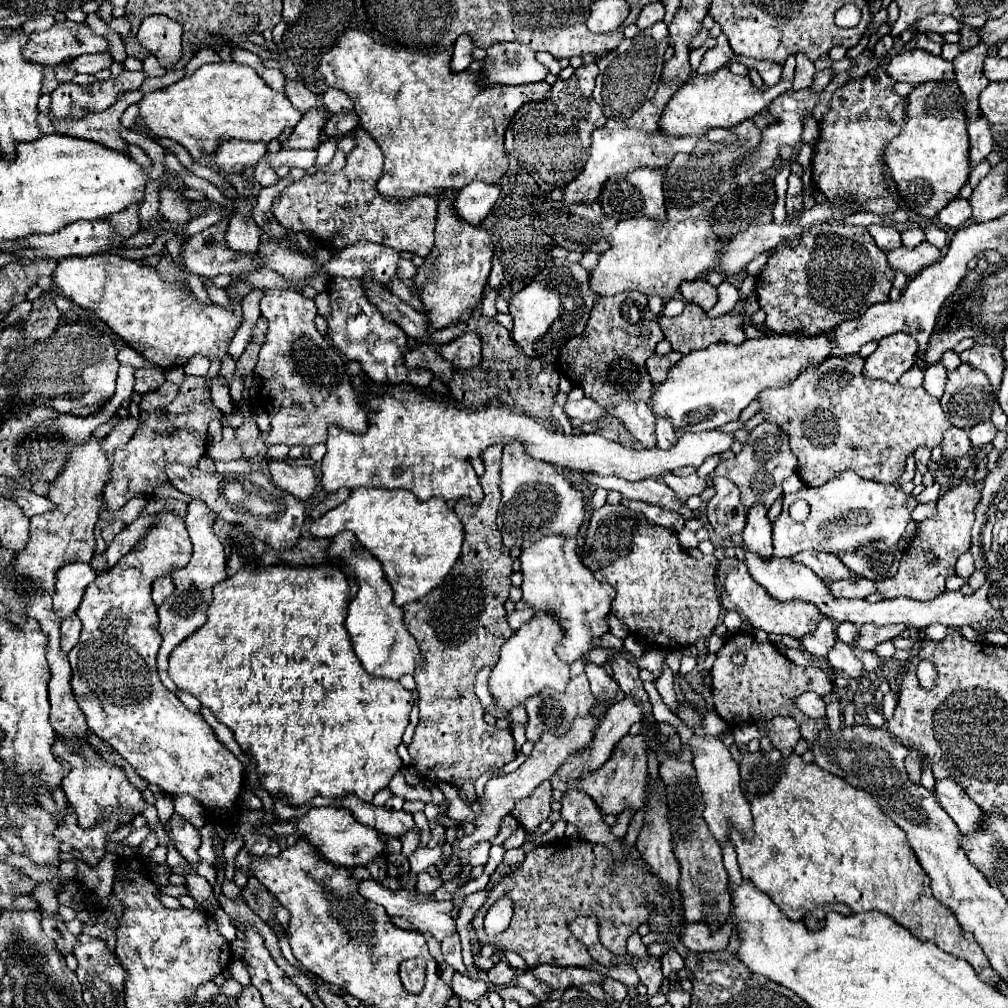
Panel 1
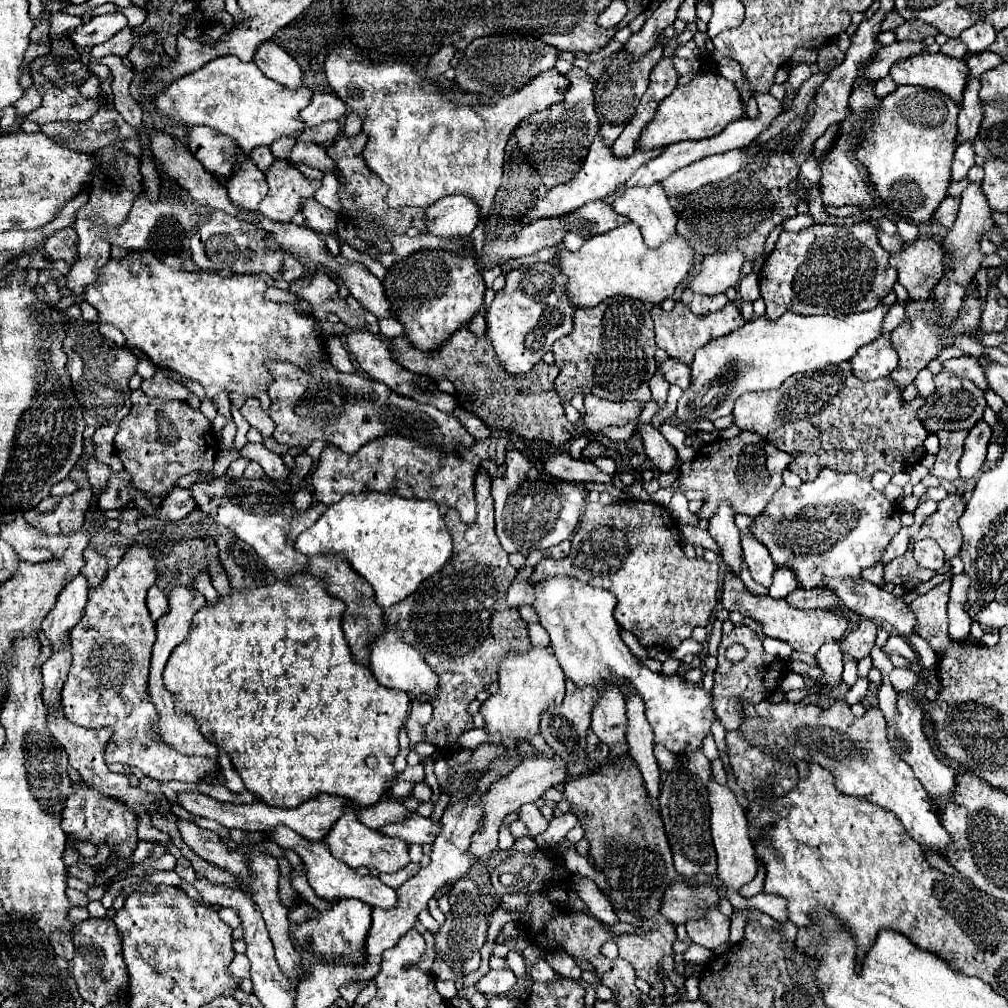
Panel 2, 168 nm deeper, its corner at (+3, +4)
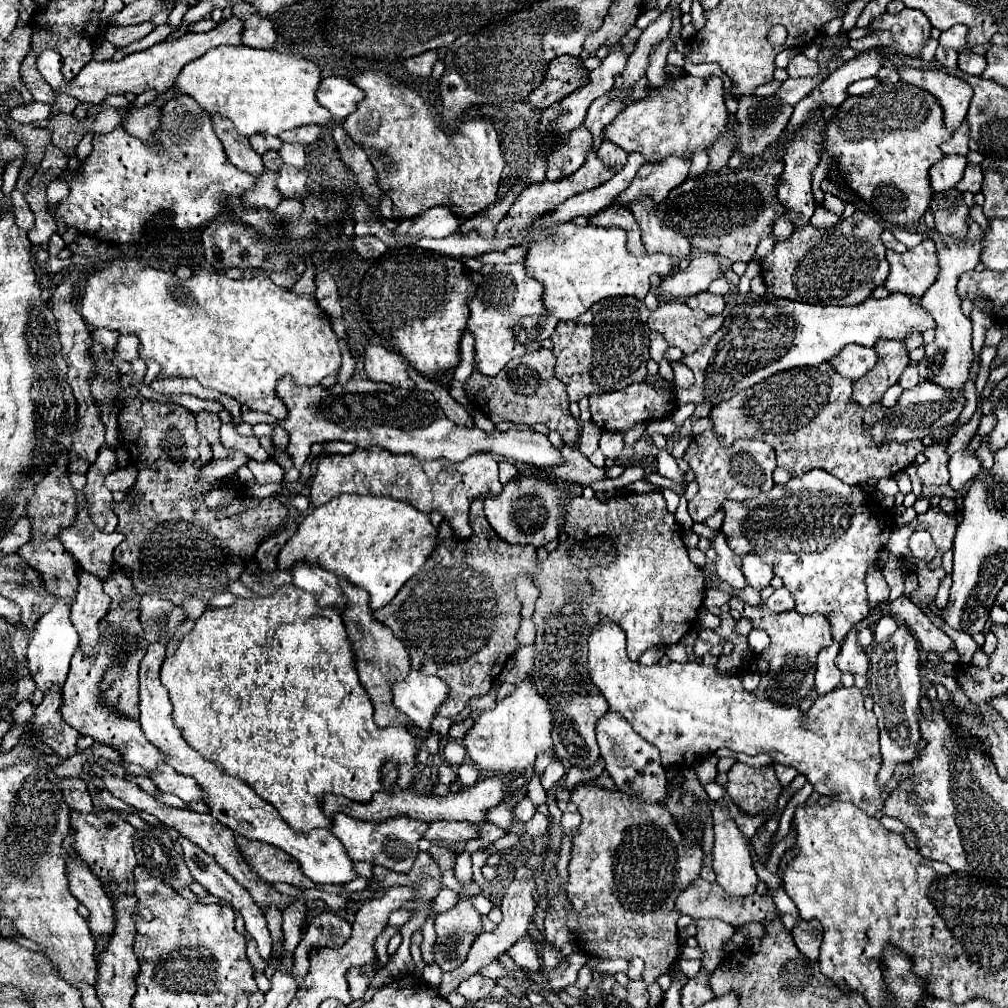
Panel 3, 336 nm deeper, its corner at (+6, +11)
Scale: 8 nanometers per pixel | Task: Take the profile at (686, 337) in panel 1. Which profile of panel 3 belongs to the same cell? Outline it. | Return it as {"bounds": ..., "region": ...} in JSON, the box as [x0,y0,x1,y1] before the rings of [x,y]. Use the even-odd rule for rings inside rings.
{"bounds":[648,301,724,355],"region":[[[662,301],[654,313],[650,313],[648,327],[652,331],[658,331],[664,335],[668,345],[676,345],[684,351],[684,355],[690,355],[702,347],[702,339],[708,339],[712,333],[716,333],[722,327],[724,315],[706,315],[702,317],[702,311],[690,309],[684,301]]]}

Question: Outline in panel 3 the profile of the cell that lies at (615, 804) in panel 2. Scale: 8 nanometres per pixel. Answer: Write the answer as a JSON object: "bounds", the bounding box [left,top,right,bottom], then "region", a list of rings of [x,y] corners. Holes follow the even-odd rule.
{"bounds":[566,785,704,983],"region":[[[578,785],[572,791],[570,801],[576,803],[582,815],[582,823],[572,835],[566,881],[568,899],[574,905],[580,923],[578,949],[602,959],[622,957],[630,961],[640,957],[644,961],[642,979],[646,983],[654,983],[678,961],[680,939],[676,921],[680,913],[674,905],[678,893],[682,893],[694,879],[700,877],[704,851],[700,845],[686,849],[686,845],[682,845],[682,833],[678,833],[678,825],[674,825],[670,811],[664,805],[642,803],[634,793],[624,793],[618,789],[610,791],[596,785]]]}

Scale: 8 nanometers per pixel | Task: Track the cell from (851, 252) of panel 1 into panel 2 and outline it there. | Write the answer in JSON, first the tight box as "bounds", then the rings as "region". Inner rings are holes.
{"bounds":[759,222,897,320],"region":[[[869,222],[853,226],[813,224],[799,232],[783,230],[759,272],[767,316],[773,320],[785,312],[845,316],[875,308],[897,282],[897,270],[887,260],[889,252],[881,248],[877,228]]]}

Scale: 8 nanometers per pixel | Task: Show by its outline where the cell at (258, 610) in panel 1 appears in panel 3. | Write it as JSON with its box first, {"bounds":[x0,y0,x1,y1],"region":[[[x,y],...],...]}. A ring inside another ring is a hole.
{"bounds":[160,585,416,833],"region":[[[282,585],[272,597],[256,597],[256,599],[238,599],[230,607],[222,609],[206,609],[204,615],[196,621],[194,629],[180,641],[178,651],[168,657],[160,669],[160,681],[168,689],[170,701],[174,705],[172,719],[176,721],[178,729],[182,731],[188,745],[192,745],[202,757],[208,757],[212,763],[220,765],[220,769],[226,775],[240,777],[246,781],[264,801],[272,803],[280,817],[292,827],[298,829],[298,833],[306,833],[316,827],[328,829],[328,817],[322,813],[322,801],[324,795],[344,795],[352,801],[366,803],[372,799],[378,791],[396,793],[398,789],[408,789],[412,779],[416,777],[416,739],[408,729],[402,729],[400,725],[392,727],[378,727],[374,723],[374,707],[370,703],[370,697],[366,689],[362,687],[358,679],[358,671],[354,665],[354,653],[350,649],[350,639],[346,633],[346,625],[342,621],[342,615],[334,607],[320,607],[316,597],[308,591],[298,589],[296,585]]]}

